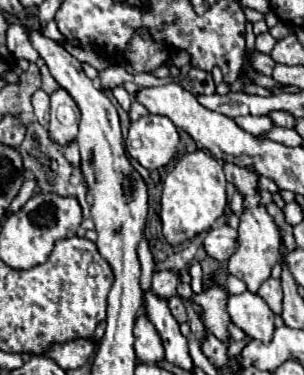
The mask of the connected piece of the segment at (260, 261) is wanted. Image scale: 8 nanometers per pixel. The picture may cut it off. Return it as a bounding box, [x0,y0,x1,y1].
[225,164,281,294]

